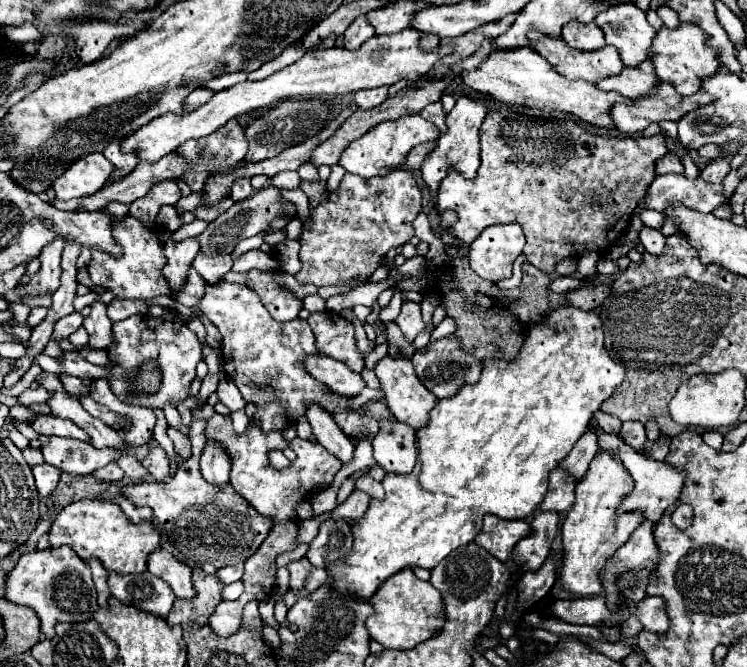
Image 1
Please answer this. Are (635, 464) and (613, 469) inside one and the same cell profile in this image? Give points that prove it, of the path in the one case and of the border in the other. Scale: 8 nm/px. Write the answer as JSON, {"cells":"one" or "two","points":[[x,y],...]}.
{"cells":"two","points":[[601,449],[616,451],[625,469],[634,479],[634,489],[631,491],[631,494],[628,494],[628,497],[624,498],[622,505],[618,509]]}

